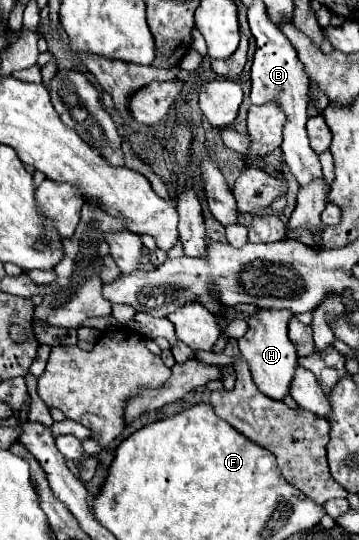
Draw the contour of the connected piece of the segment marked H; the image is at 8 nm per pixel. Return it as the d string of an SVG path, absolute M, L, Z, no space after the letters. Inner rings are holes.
M256 309L248 319L248 331L242 339L238 339L240 353L248 361L252 379L258 385L258 389L268 395L270 399L282 399L290 391L290 381L294 375L294 369L298 365L296 349L292 347L288 339L288 323L294 315L286 309Z

